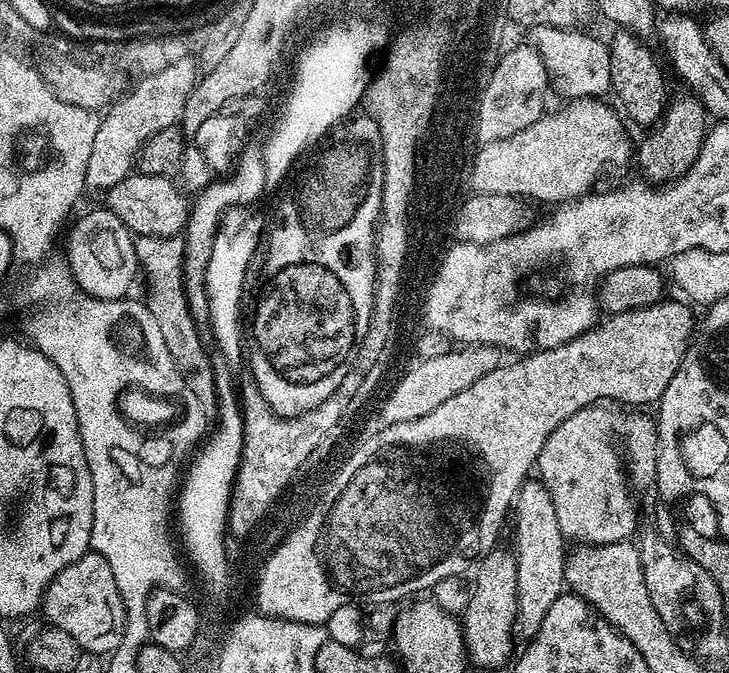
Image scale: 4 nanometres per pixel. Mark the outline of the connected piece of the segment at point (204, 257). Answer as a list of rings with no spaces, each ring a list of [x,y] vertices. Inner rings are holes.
[[[259,147],[248,148],[240,156],[240,165],[236,172],[228,177],[217,178],[208,184],[191,201],[188,213],[188,224],[183,230],[185,242],[184,254],[184,288],[191,305],[193,318],[197,322],[204,322],[208,319],[208,294],[204,286],[204,274],[206,266],[210,262],[210,250],[214,246],[216,231],[220,220],[229,208],[238,208],[251,205],[251,200],[261,199],[264,183],[260,180],[260,172],[264,169],[264,158]]]

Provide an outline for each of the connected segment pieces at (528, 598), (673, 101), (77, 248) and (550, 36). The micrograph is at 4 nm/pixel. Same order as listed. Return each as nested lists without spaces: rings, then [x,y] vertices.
[[[529,478],[525,480],[516,492],[514,501],[514,520],[516,516],[516,565],[518,566],[518,594],[516,595],[516,631],[521,641],[527,642],[534,639],[542,626],[542,618],[546,618],[546,610],[554,606],[558,597],[565,595],[564,583],[564,558],[566,555],[566,541],[562,530],[558,526],[558,514],[554,514],[554,504],[546,486],[539,479]]]
[[[694,94],[688,96],[673,95],[669,99],[664,112],[660,115],[659,120],[652,125],[648,136],[634,152],[635,163],[640,163],[639,175],[647,183],[653,186],[663,186],[673,184],[698,158],[700,146],[704,142],[704,133],[706,131],[706,113],[704,103]]]
[[[100,206],[77,220],[68,236],[66,264],[77,287],[96,300],[125,299],[140,272],[133,233],[106,206]]]
[[[530,26],[528,32],[529,41],[534,43],[543,58],[554,92],[566,92],[575,84],[577,93],[585,93],[593,98],[607,95],[611,91],[610,56],[603,39],[600,41],[579,29],[554,26]]]

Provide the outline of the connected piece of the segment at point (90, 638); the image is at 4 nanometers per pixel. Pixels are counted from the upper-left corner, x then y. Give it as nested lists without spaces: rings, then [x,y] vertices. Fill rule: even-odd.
[[[91,550],[82,554],[78,562],[70,562],[66,570],[48,583],[42,601],[43,612],[51,627],[66,630],[66,634],[70,634],[83,651],[101,654],[111,654],[122,642],[128,621],[122,594],[118,590],[118,582],[114,582],[110,565],[102,554]]]

